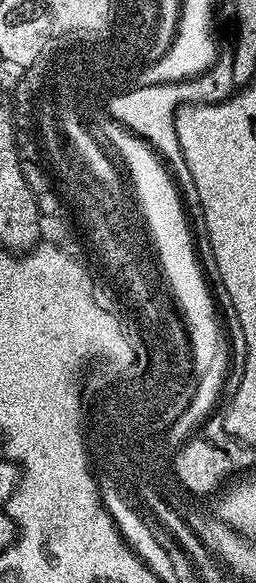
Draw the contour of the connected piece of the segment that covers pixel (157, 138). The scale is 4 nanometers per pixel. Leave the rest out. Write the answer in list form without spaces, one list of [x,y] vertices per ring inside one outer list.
[[[154,85],[147,88],[134,86],[129,92],[118,92],[111,101],[108,112],[123,129],[129,130],[138,139],[146,141],[155,152],[158,153],[166,171],[180,189],[180,195],[184,201],[186,218],[191,227],[202,228],[204,222],[204,210],[200,206],[200,198],[196,194],[196,182],[192,182],[192,174],[184,162],[184,154],[180,150],[178,140],[170,140],[170,116],[166,116],[166,108],[154,108]]]

